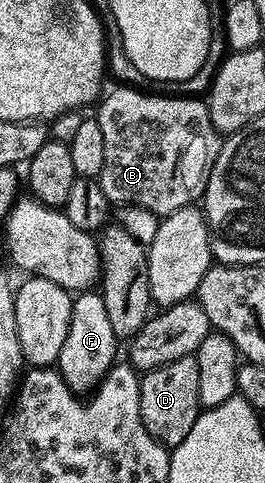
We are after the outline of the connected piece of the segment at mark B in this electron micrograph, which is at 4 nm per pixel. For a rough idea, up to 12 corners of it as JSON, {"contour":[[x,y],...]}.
{"contour":[[200,97],[99,100],[109,204],[203,196],[222,142]]}

